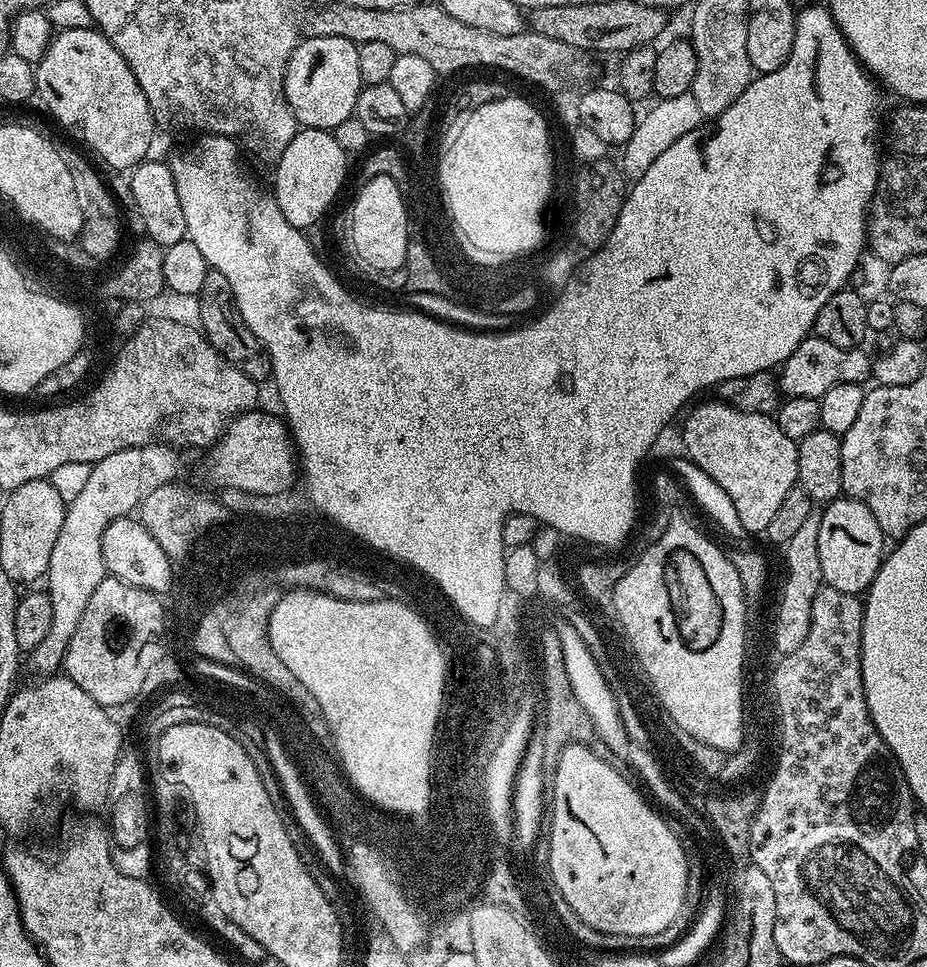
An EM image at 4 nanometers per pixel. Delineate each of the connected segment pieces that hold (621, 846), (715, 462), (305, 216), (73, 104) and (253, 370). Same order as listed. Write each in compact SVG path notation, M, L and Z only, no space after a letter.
M571 744L569 748L561 752L559 760L554 765L554 775L550 780L550 820L552 816L552 829L547 829L548 834L548 868L552 871L551 883L555 885L562 898L576 911L578 918L585 920L590 927L597 928L599 932L606 934L618 934L625 938L640 936L647 938L650 934L660 933L666 930L681 915L680 907L688 896L688 871L684 869L684 863L688 860L680 860L680 852L683 850L681 837L676 837L668 829L668 824L636 793L636 788L623 776L620 768L612 768L602 758L590 754L577 744Z
M715 402L716 404L700 404L688 416L684 424L684 448L686 456L693 463L714 478L738 510L739 521L748 534L767 533L774 513L780 509L786 494L798 484L798 450L797 441L786 438L772 416L763 416L753 412L743 412L730 404Z
M301 127L294 134L290 146L286 146L286 150L282 150L280 159L274 164L274 168L276 168L274 195L286 222L290 222L301 230L307 230L312 225L319 225L322 221L320 219L324 216L324 211L335 202L336 195L339 194L340 187L344 184L344 175L348 172L348 160L350 160L349 153L344 152L342 146L338 146L338 142L332 136L331 131L323 128Z
M95 27L65 28L53 35L46 54L35 65L36 90L39 99L44 99L52 116L64 128L73 128L109 164L112 170L131 170L141 164L152 148L152 111L142 94L142 86L134 78L130 66L114 50L114 46Z
M210 270L206 274L206 282L202 282L202 290L198 297L199 316L198 327L204 333L204 337L212 343L212 349L217 354L254 381L263 382L271 377L272 359L268 357L268 352L261 345L260 339L250 331L240 316L240 311L236 308L236 300L230 290L230 278L225 278L215 270Z

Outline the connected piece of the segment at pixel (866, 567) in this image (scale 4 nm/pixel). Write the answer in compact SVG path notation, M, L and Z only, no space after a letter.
M841 498L832 501L819 513L818 562L822 562L822 578L827 587L846 590L860 596L874 582L886 555L886 537L874 514L862 502Z

